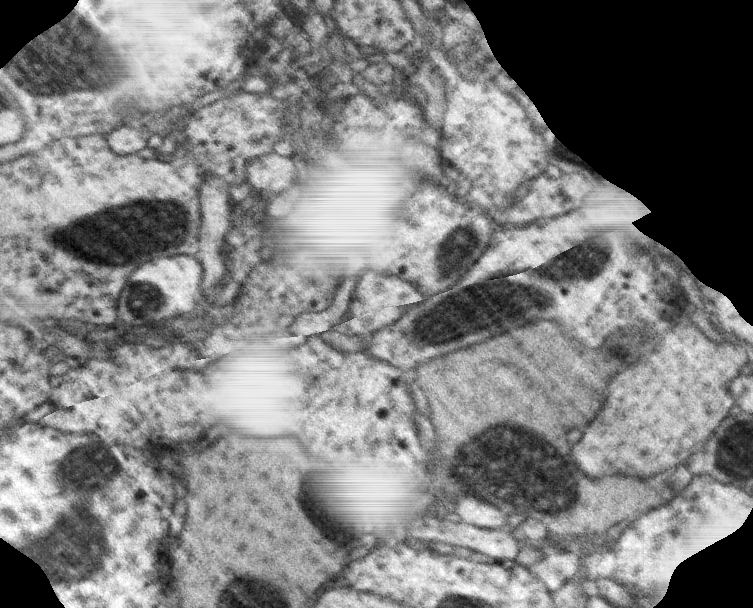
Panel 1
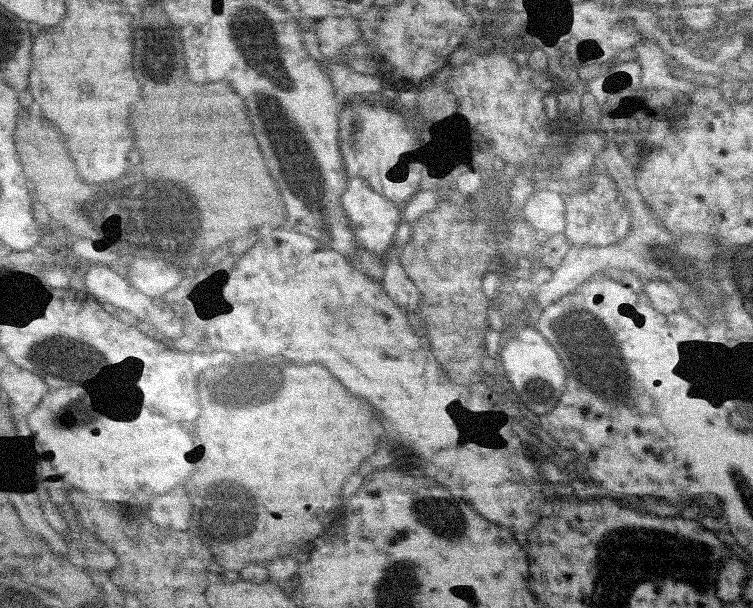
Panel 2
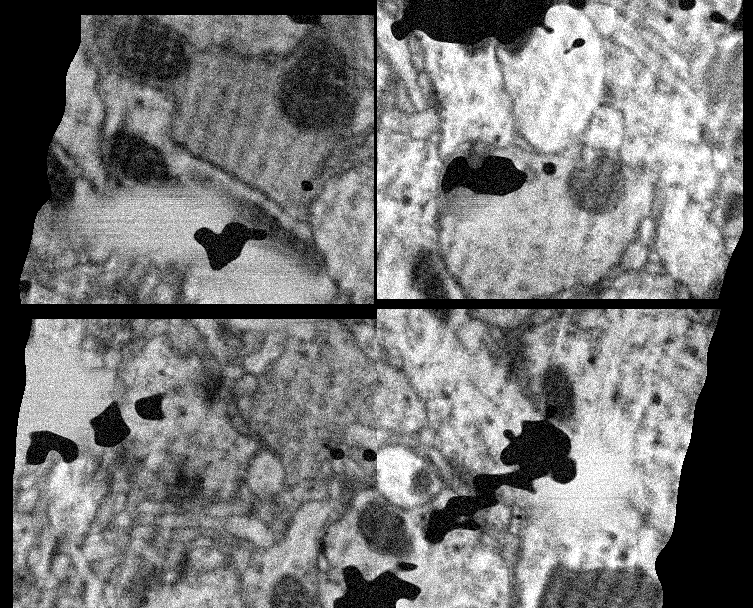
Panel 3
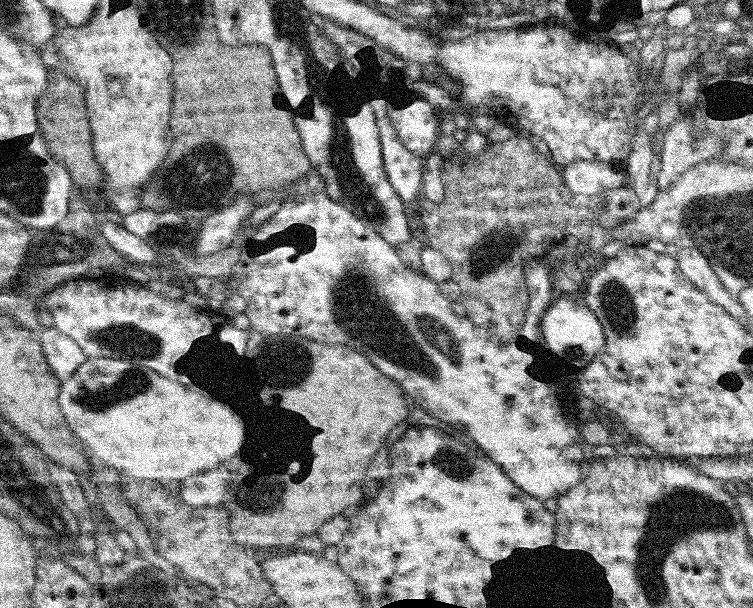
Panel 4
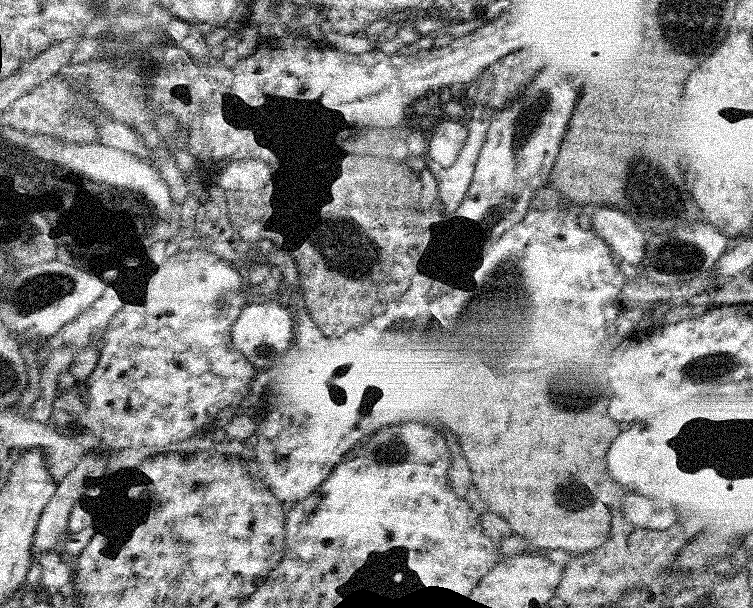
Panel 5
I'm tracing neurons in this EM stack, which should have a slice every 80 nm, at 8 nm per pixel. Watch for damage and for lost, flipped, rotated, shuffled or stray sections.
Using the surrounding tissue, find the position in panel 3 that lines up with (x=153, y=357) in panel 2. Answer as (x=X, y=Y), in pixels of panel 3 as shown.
(x=456, y=88)

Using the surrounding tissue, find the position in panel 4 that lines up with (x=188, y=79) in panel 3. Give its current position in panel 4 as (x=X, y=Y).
(x=200, y=60)

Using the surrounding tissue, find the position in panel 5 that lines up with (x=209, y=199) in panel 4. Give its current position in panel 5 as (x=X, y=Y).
(x=647, y=224)

